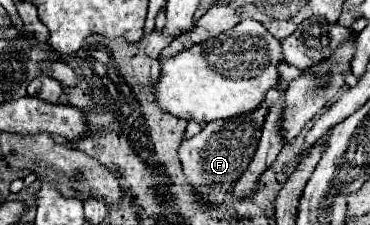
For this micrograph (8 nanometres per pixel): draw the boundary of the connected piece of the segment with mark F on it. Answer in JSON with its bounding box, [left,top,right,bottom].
[178,105,266,207]

